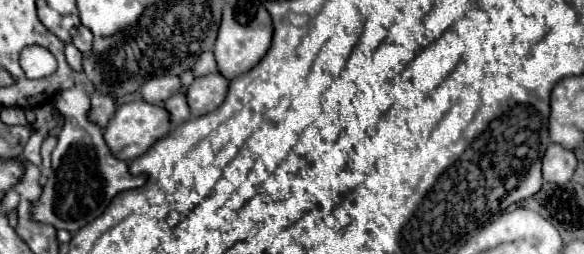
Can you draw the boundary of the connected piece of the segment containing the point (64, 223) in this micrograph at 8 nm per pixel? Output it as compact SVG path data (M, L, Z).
M75 83L73 89L61 91L55 97L55 107L63 115L63 127L57 137L57 147L53 149L53 173L47 177L41 197L31 203L29 213L35 223L47 223L73 235L91 219L99 217L117 193L141 187L145 175L131 177L127 163L111 155L103 141L103 131L87 121L89 93L85 83Z

